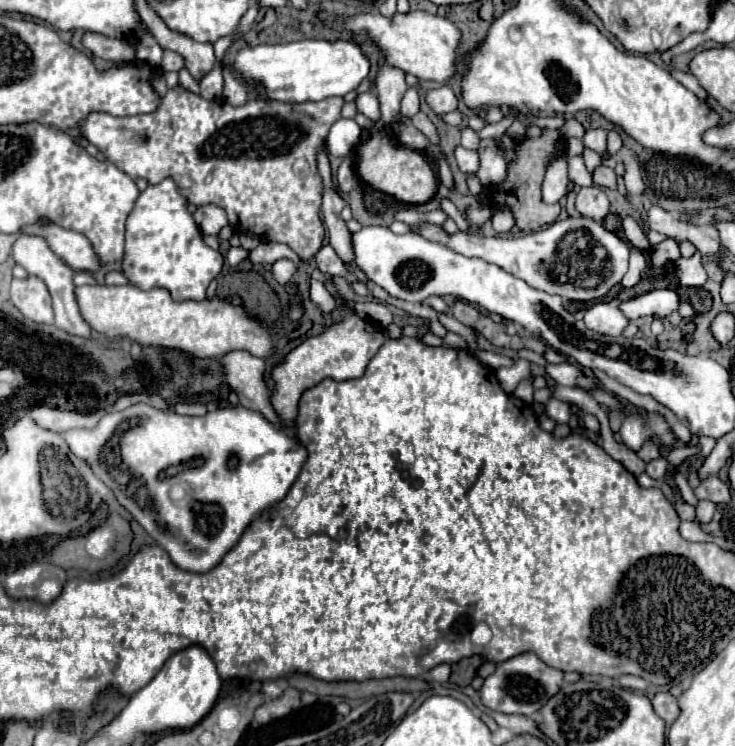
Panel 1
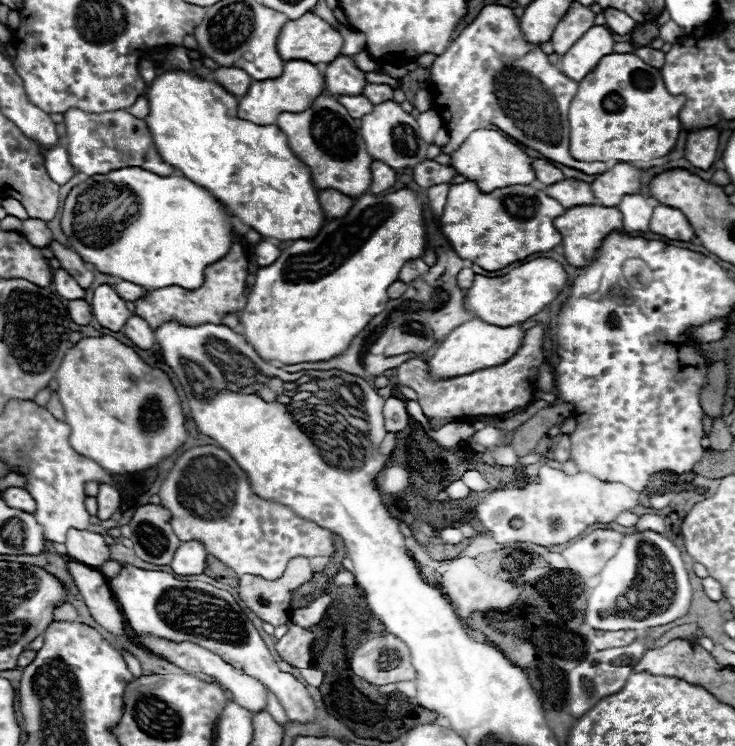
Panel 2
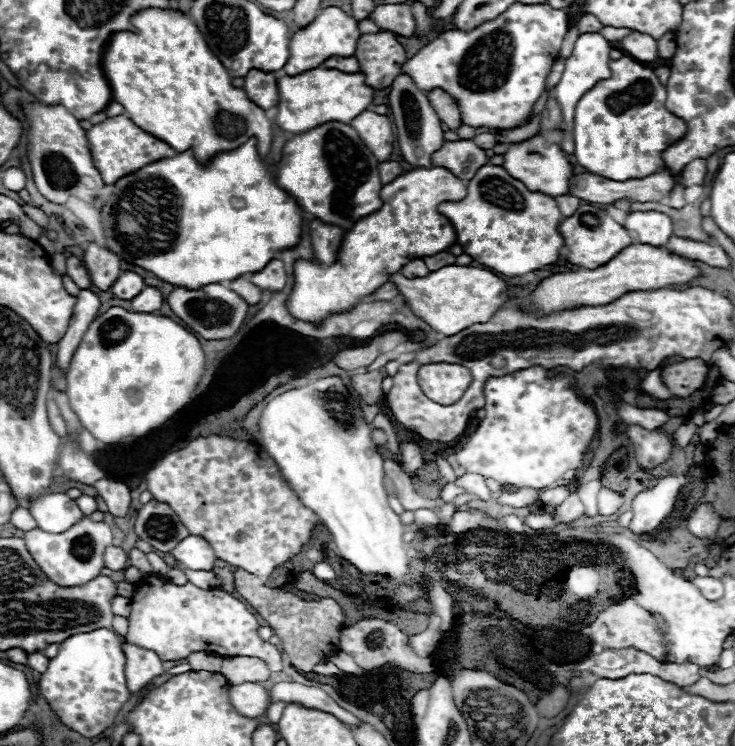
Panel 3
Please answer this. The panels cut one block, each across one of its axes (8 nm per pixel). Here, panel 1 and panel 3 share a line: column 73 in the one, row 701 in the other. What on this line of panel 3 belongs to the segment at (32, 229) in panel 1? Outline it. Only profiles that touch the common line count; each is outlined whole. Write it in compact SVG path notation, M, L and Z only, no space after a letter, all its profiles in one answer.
M244 682L238 686L230 686L230 702L238 714L246 718L260 718L266 714L270 696L268 690L258 682Z

